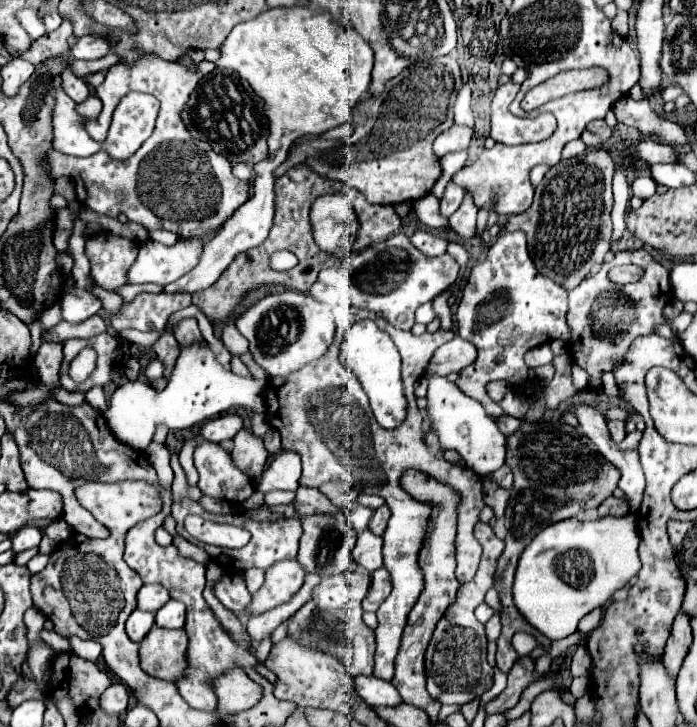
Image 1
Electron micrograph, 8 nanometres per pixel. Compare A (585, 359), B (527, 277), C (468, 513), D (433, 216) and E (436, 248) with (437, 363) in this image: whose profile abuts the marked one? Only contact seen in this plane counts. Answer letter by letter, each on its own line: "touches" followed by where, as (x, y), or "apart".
A: apart
B: touches (475, 349)
C: touches (434, 351)
D: apart
E: apart

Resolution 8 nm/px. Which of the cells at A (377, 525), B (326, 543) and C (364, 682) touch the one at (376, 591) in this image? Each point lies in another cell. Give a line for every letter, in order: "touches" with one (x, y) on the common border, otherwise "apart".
A: apart
B: apart
C: apart

